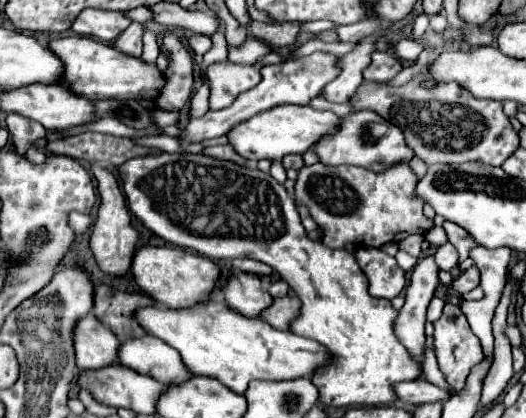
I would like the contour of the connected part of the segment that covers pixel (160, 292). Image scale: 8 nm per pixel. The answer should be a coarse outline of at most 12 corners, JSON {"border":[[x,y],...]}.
{"border":[[138,247],[136,285],[172,309],[206,299],[220,269],[178,247]]}

